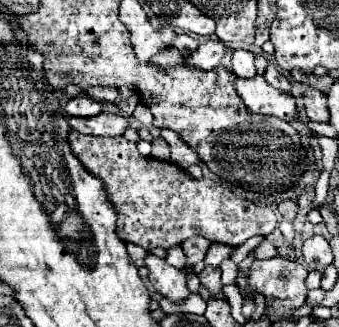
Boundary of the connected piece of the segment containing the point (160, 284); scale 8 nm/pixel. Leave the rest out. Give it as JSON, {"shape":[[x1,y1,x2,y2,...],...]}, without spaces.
{"shape":[[148,254,144,258,144,264,150,270,148,280,158,294,162,294,164,298,168,298,176,304,184,302,190,296,190,290,186,286,184,270,178,270,178,268,170,266,166,260,156,258,154,254]]}

